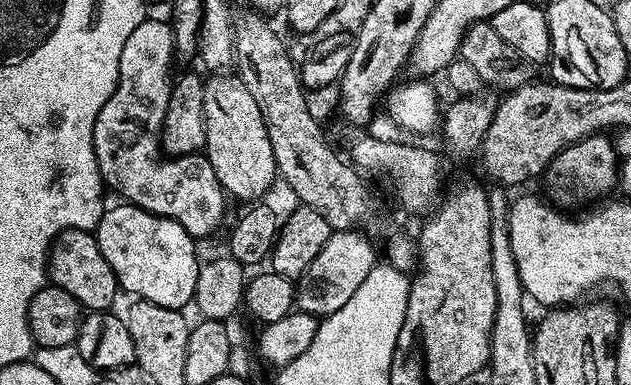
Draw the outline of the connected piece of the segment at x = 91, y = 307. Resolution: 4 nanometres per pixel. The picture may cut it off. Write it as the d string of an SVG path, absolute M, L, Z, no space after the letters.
M64 230L54 238L47 255L47 278L52 285L63 288L63 292L71 292L77 303L89 312L108 311L113 297L119 294L115 272L103 252L99 252L96 233L88 230Z

